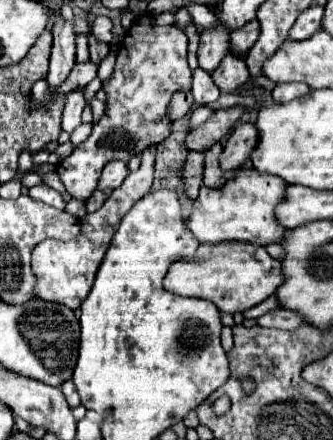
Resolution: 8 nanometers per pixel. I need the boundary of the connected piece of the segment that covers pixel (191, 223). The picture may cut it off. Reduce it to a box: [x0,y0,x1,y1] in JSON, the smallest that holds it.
[186,169,286,245]

